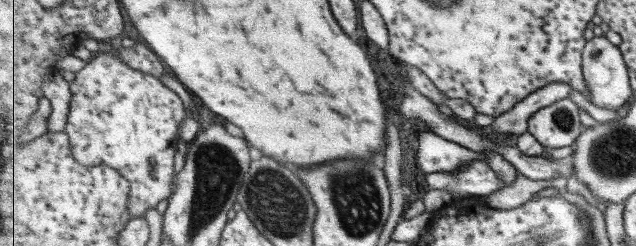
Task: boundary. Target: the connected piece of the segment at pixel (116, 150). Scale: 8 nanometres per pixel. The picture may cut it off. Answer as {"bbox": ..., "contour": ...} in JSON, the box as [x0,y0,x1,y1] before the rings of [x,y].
{"bbox":[64,51,188,218],"contour":[[[119,51],[116,53],[103,52],[97,56],[93,56],[83,69],[76,73],[77,77],[75,81],[70,82],[70,88],[73,93],[71,100],[71,107],[69,112],[69,119],[65,127],[64,133],[70,137],[70,145],[73,151],[75,160],[79,164],[86,167],[98,167],[106,166],[114,168],[116,171],[121,172],[131,182],[131,192],[129,200],[129,209],[131,211],[132,218],[146,217],[149,210],[153,210],[161,203],[161,201],[170,200],[174,195],[173,181],[175,181],[175,153],[177,153],[177,128],[186,118],[188,113],[185,112],[183,107],[183,99],[171,91],[169,87],[163,85],[159,78],[154,75],[149,75],[143,71],[137,71],[137,69],[123,63],[123,59],[119,57]]]}

